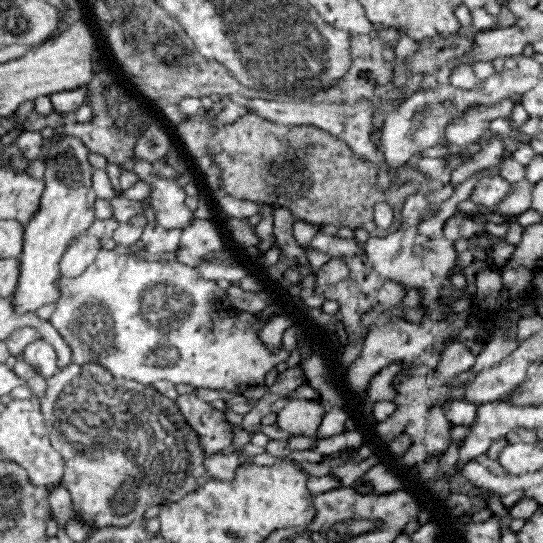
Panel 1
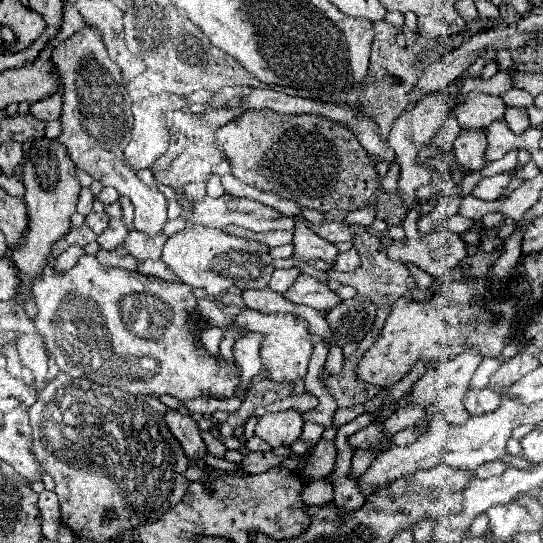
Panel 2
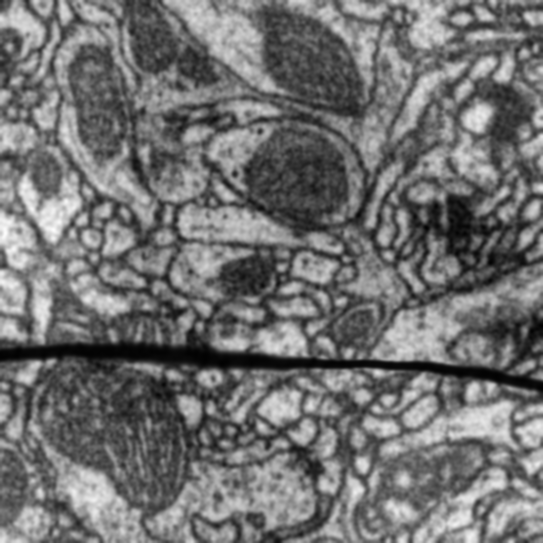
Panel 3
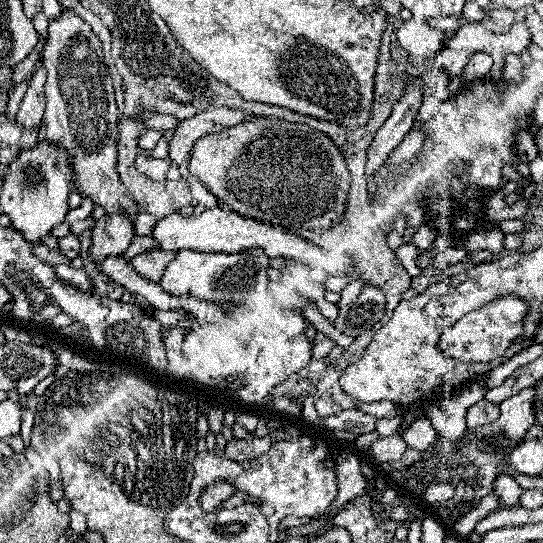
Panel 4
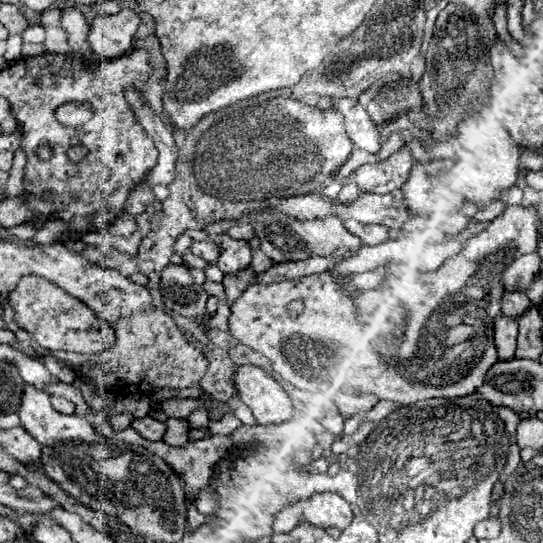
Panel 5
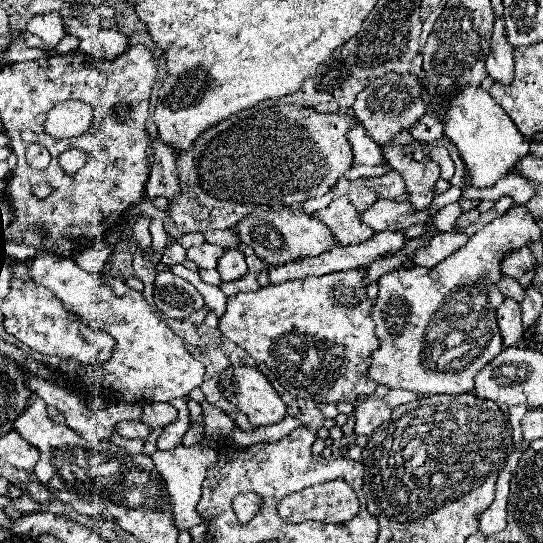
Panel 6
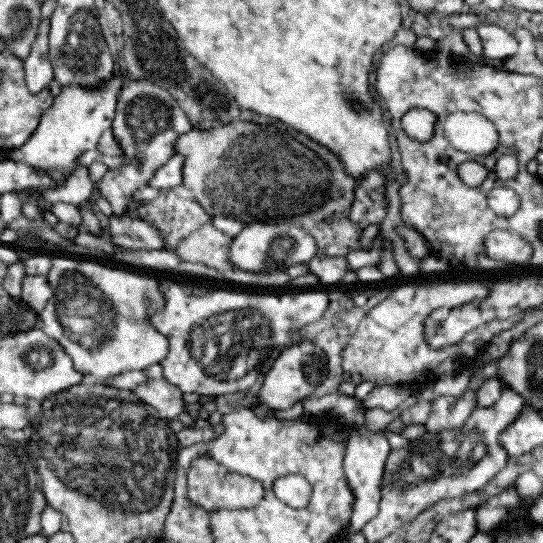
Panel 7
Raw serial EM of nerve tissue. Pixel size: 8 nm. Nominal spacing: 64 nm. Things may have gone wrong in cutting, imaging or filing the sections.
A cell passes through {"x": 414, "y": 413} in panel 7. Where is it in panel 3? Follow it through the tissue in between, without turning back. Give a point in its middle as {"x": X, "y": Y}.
{"x": 383, "y": 427}

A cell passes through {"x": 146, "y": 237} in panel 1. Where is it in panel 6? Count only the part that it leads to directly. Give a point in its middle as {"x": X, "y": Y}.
{"x": 338, "y": 216}

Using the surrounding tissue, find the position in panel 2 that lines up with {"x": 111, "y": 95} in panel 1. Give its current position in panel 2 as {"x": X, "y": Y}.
{"x": 90, "y": 108}

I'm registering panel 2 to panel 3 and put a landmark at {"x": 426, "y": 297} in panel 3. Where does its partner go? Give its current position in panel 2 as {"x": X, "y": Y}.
{"x": 427, "y": 283}

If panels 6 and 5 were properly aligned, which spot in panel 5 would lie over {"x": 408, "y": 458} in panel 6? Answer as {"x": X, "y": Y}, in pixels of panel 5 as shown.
{"x": 403, "y": 465}

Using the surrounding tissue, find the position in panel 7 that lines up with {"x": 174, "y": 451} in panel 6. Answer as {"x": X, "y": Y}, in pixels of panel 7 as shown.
{"x": 369, "y": 438}

